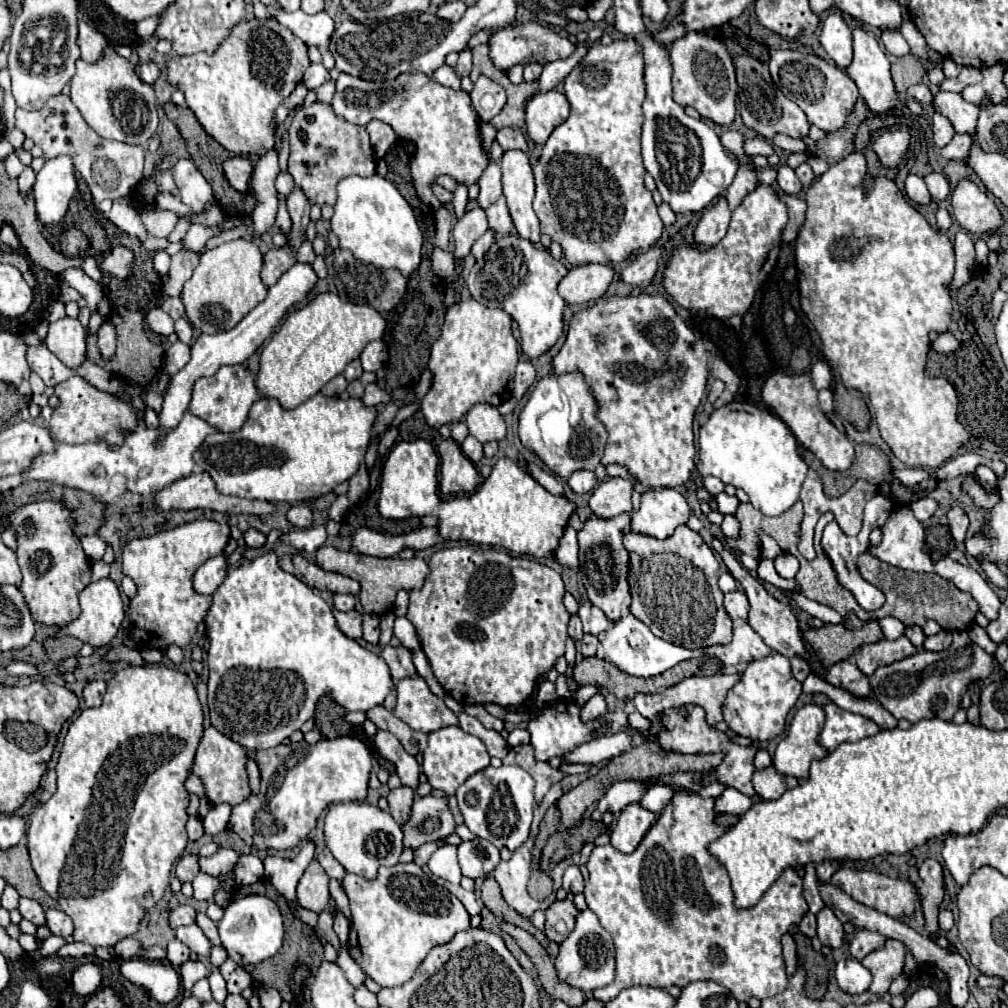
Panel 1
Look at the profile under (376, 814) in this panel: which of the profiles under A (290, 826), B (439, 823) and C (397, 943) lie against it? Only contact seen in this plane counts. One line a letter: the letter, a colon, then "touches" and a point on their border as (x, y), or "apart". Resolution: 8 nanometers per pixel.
A: touches (345, 801)
B: touches (402, 837)
C: touches (376, 872)

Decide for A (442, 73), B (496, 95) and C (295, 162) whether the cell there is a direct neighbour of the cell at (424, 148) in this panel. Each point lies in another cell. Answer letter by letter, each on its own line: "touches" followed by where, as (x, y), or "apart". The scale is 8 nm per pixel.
A: touches (444, 84)
B: touches (475, 107)
C: touches (345, 118)

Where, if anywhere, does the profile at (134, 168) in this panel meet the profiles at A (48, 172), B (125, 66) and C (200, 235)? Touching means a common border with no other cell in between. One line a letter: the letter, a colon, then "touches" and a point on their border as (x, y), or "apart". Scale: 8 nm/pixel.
A: touches (64, 154)
B: touches (95, 130)
C: apart

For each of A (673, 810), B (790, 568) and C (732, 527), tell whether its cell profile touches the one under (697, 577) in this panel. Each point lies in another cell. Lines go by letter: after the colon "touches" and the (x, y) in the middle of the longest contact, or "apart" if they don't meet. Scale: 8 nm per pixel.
A: apart
B: apart
C: apart

